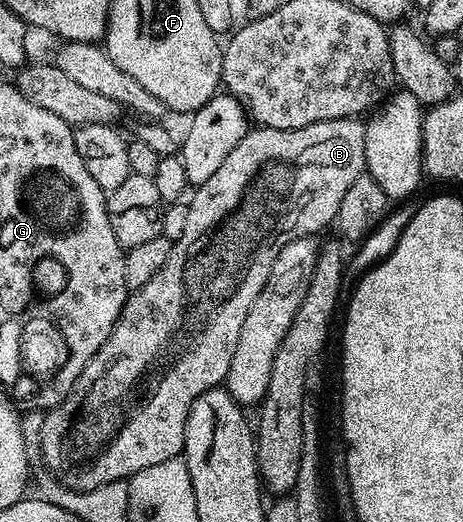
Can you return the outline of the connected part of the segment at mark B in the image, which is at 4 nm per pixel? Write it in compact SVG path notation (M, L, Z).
M336 118L326 122L307 124L307 128L291 128L280 130L279 128L250 129L249 133L231 148L227 160L219 164L219 169L208 179L207 184L196 187L188 199L187 222L184 225L183 234L179 239L173 240L171 256L167 256L167 264L143 284L143 288L132 291L125 299L125 307L117 321L117 327L107 336L103 348L95 352L95 356L83 368L79 380L75 380L73 391L57 406L52 407L45 415L43 424L43 455L49 462L57 462L55 477L67 488L72 490L94 490L103 484L128 480L134 474L143 472L143 468L151 468L151 464L163 464L163 460L171 460L178 457L185 448L185 429L187 428L187 416L191 412L191 404L203 392L218 389L224 383L227 372L231 368L231 356L235 356L235 344L239 344L239 331L243 329L243 320L247 320L247 312L251 312L251 304L255 304L255 296L263 292L263 284L267 284L267 276L271 276L271 264L275 264L275 256L283 252L287 244L291 244L296 238L320 235L324 226L332 227L337 221L339 204L343 204L343 195L347 188L355 184L360 174L366 173L364 154L364 121L357 118Z

